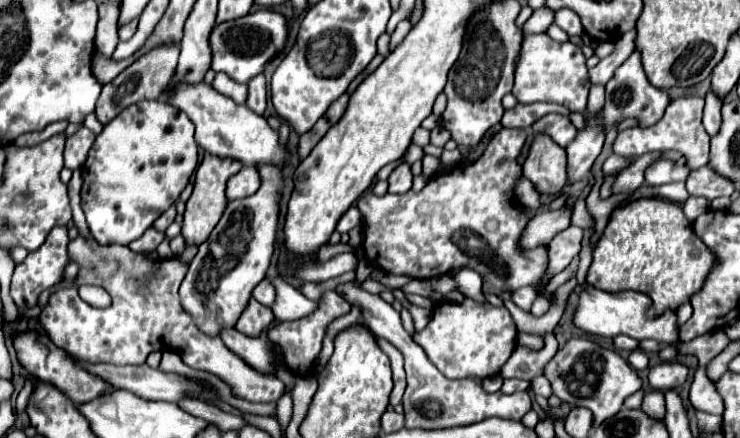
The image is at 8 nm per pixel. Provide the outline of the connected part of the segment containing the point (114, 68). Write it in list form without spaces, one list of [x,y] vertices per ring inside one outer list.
[[[137,51],[137,53],[131,55],[129,59],[115,61],[113,57],[105,57],[105,55],[97,53],[97,55],[93,57],[93,73],[95,73],[95,79],[97,79],[101,85],[105,85],[105,83],[109,83],[113,77],[117,77],[123,69],[127,69],[133,61],[137,61],[139,57],[141,57],[141,53]]]

